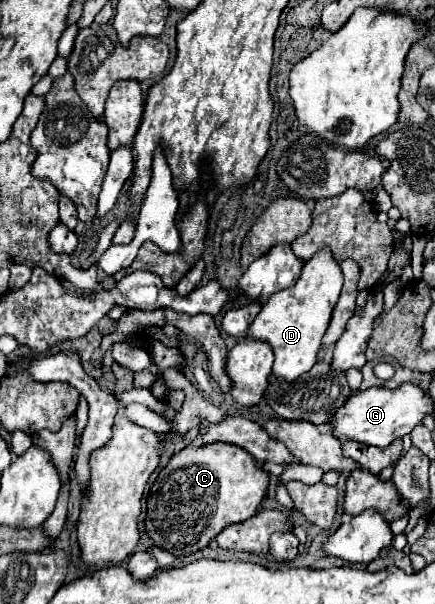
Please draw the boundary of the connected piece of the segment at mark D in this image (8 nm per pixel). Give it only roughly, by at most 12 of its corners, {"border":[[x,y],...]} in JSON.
{"border":[[329,250],[273,294],[245,332],[275,354],[273,376],[315,364],[343,286]]}

